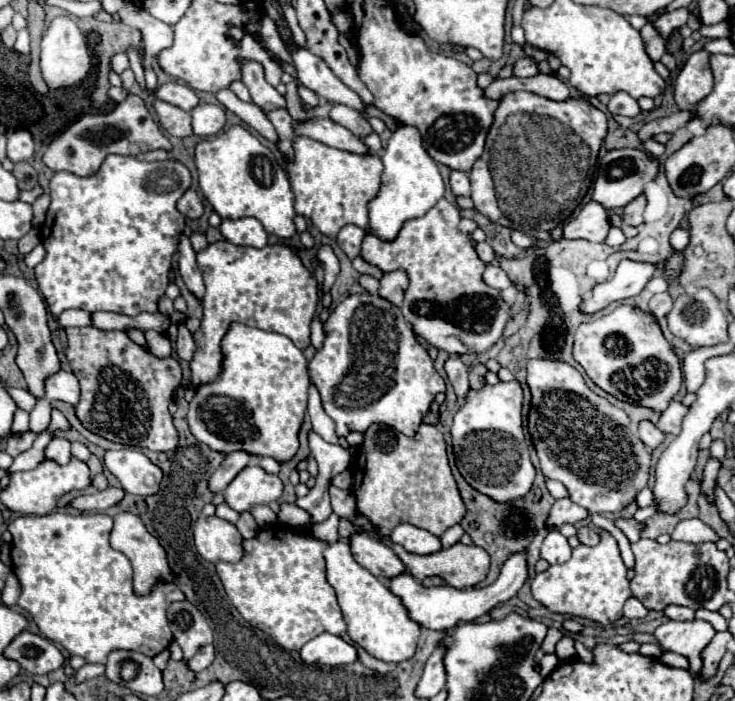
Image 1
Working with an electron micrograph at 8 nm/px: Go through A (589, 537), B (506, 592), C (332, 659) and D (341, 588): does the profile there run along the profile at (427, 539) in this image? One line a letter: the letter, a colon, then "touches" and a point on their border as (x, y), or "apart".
A: apart
B: apart
C: apart
D: apart

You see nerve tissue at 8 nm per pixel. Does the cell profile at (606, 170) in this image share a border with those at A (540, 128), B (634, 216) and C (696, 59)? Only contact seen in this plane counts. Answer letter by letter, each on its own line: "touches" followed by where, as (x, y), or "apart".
A: touches (594, 173)
B: touches (630, 201)
C: apart

